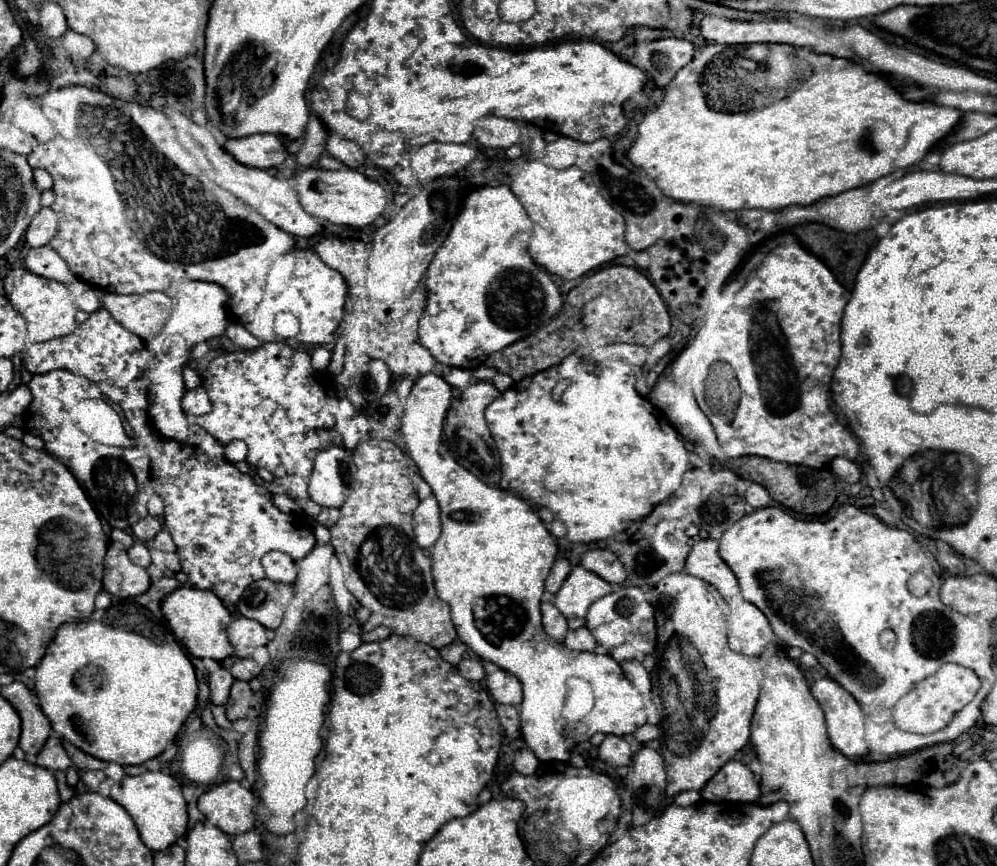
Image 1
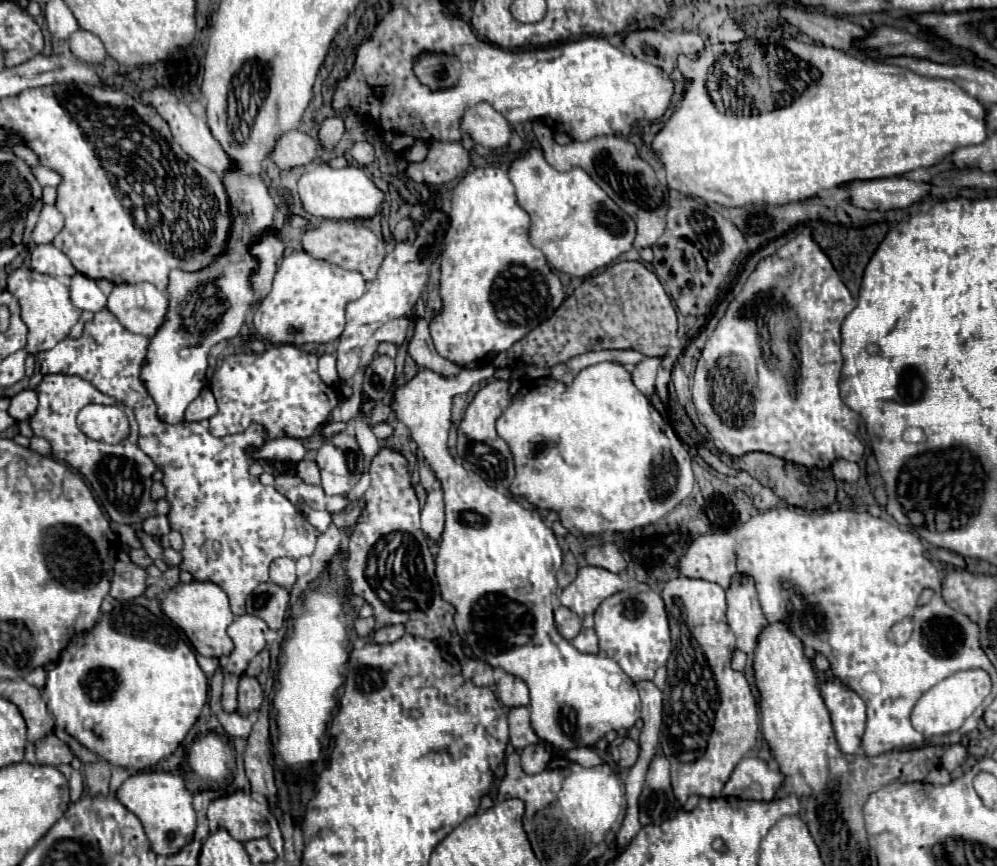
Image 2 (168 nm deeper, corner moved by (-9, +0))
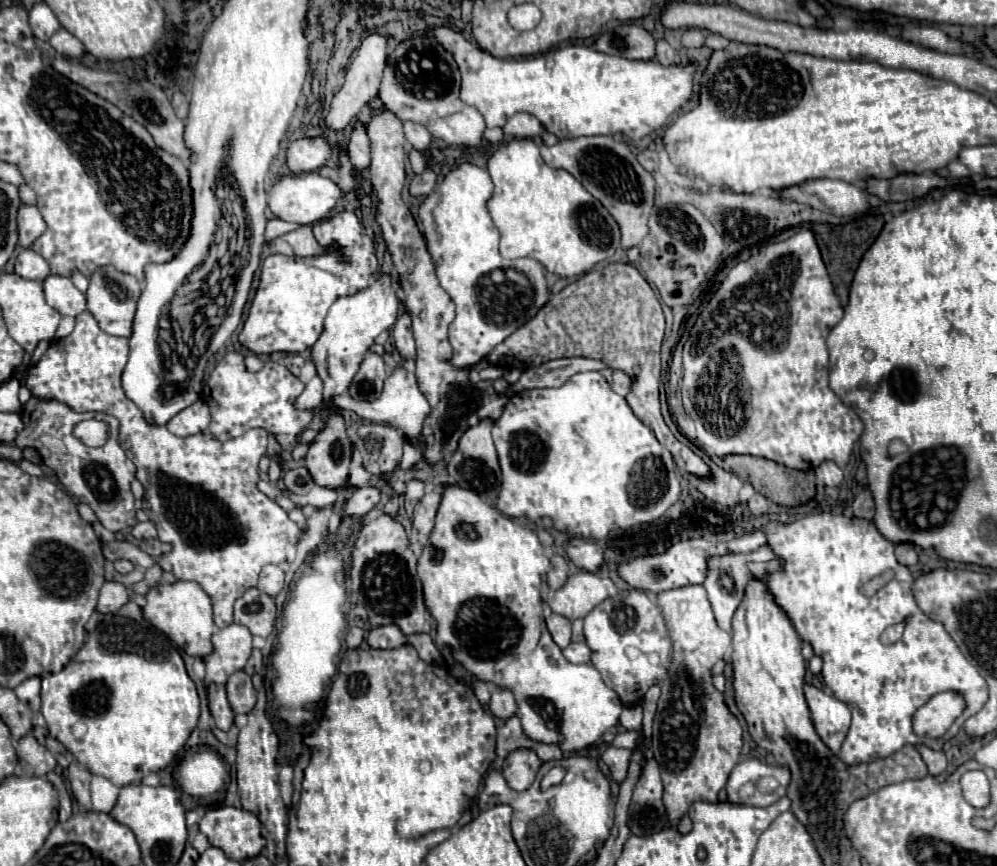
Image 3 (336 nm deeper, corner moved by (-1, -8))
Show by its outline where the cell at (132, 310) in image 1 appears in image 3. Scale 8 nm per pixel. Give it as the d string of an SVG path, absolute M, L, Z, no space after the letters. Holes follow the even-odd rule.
M103 266L91 276L85 296L87 296L87 310L95 316L101 330L105 330L111 336L123 336L123 338L131 336L135 308L137 308L137 300L141 296L141 284L137 278L123 274L111 266Z

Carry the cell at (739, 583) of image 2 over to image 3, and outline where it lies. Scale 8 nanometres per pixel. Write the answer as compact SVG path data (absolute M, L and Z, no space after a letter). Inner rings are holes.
M761 546L759 550L751 552L751 554L733 554L733 556L715 556L709 560L709 574L705 578L705 590L709 594L709 602L711 602L711 608L713 608L713 614L715 614L715 620L719 624L719 628L723 628L725 632L731 632L731 618L735 614L735 610L739 608L743 596L745 596L745 588L751 580L751 574L747 570L747 562L751 560L769 560L767 556L773 558L773 552L769 550L769 546Z

